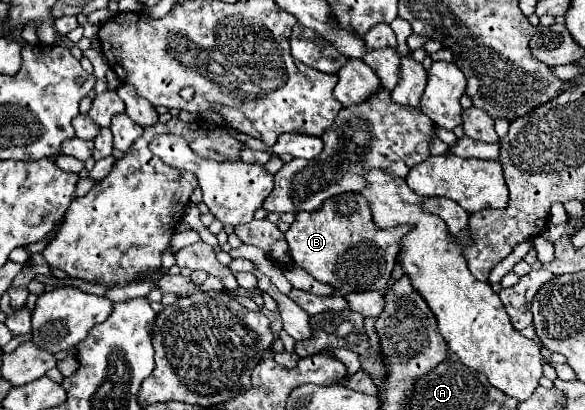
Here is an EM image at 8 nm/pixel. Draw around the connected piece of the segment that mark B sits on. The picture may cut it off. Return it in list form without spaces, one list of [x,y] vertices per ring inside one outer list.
[[[350,191],[326,199],[316,211],[296,213],[294,223],[286,231],[286,241],[294,263],[308,271],[316,281],[332,285],[344,293],[382,291],[388,285],[396,263],[398,241],[410,229],[412,227],[408,225],[376,229],[368,201],[364,201],[360,193]]]

